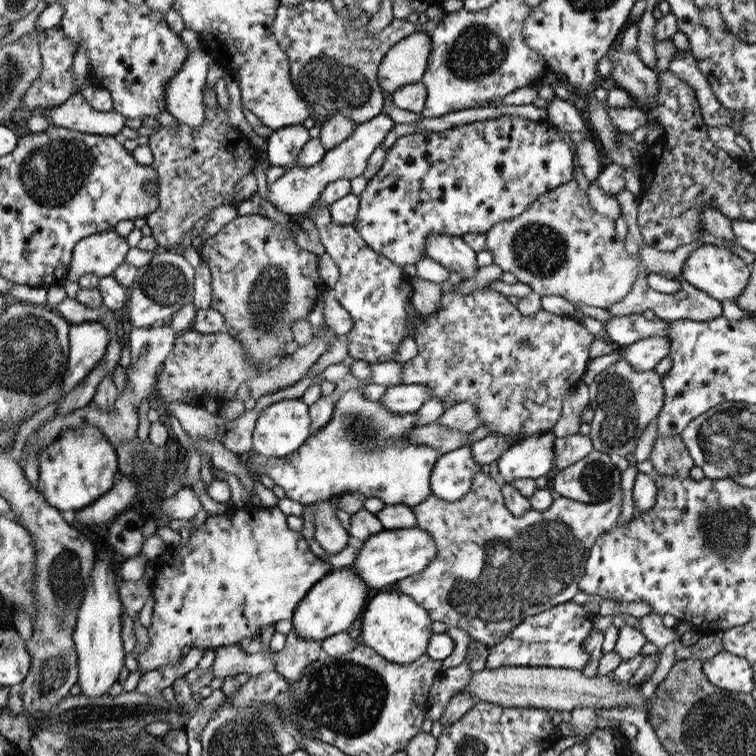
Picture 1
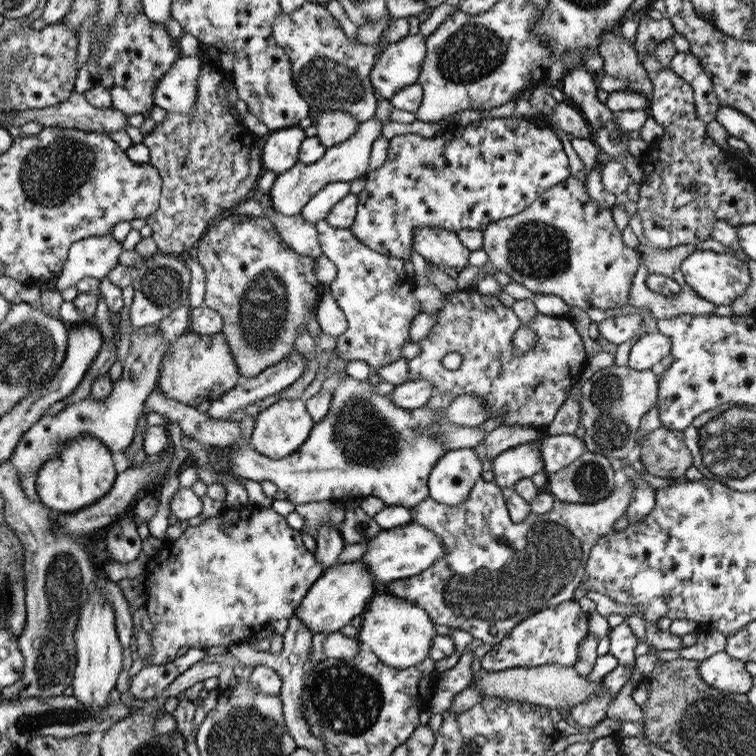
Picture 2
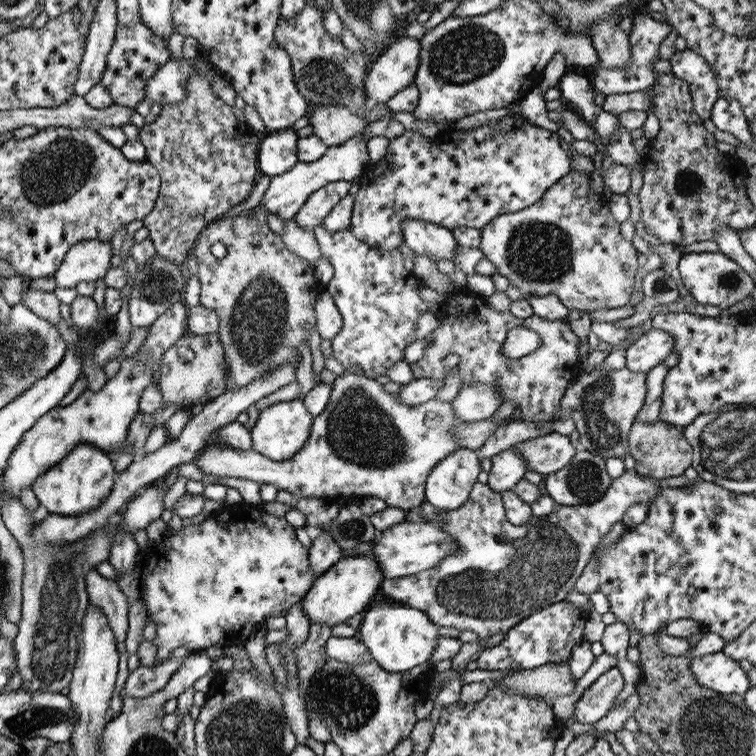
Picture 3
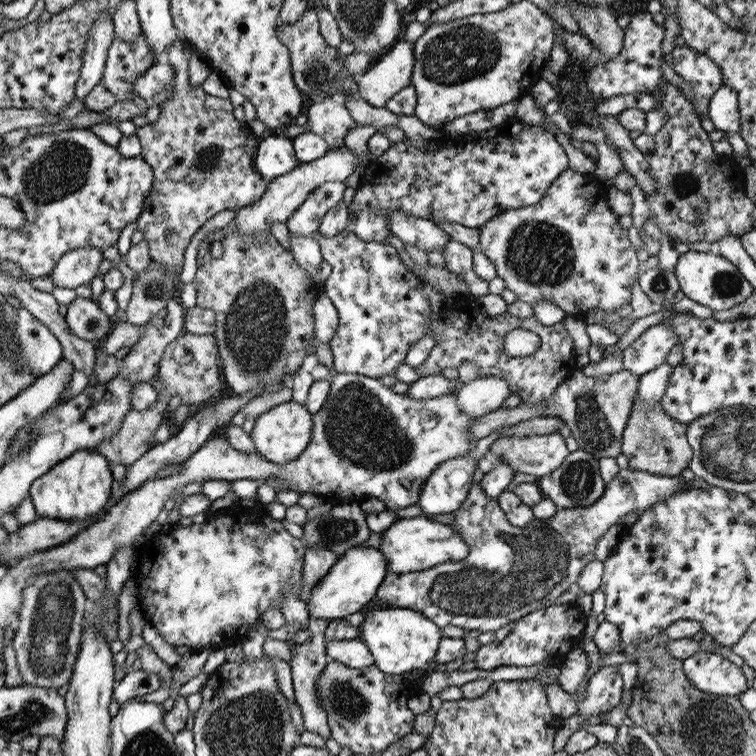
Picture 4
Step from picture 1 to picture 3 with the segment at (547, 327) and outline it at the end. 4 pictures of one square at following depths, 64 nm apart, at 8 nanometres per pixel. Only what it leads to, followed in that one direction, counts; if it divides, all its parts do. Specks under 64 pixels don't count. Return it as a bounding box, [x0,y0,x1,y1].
[411,292,583,422]

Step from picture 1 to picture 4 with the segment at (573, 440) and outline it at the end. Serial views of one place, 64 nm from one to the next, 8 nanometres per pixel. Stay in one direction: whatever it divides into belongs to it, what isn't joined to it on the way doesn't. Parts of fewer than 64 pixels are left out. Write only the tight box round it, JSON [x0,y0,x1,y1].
[477,434,569,478]

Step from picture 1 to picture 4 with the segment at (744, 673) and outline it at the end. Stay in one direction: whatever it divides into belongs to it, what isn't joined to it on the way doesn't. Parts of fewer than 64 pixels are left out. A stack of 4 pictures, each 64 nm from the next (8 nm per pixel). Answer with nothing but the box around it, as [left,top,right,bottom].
[683,652,749,698]

